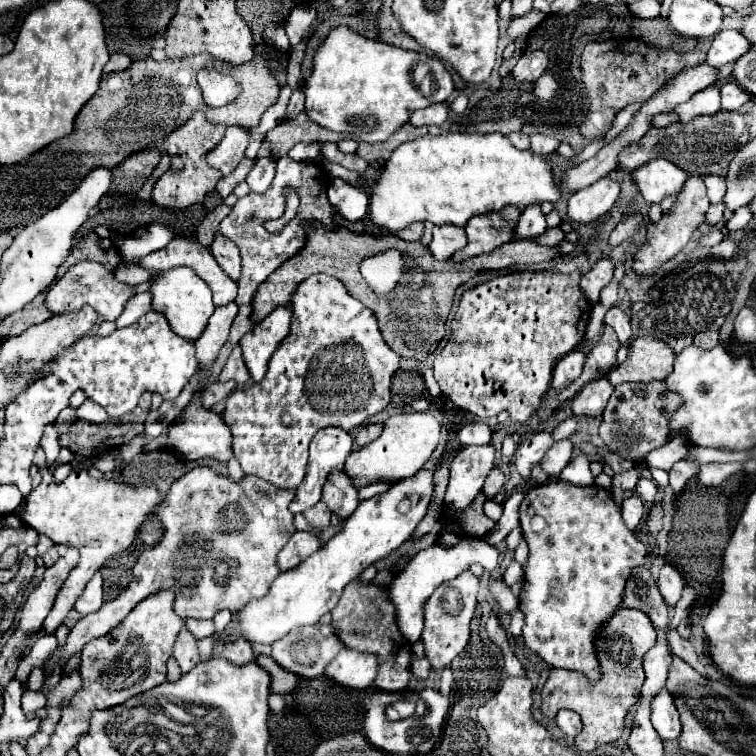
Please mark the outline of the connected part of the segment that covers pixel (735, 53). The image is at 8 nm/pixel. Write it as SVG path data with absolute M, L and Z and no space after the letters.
M724 29L714 37L706 55L706 63L710 63L712 67L722 67L740 59L746 51L750 51L750 43L738 31Z

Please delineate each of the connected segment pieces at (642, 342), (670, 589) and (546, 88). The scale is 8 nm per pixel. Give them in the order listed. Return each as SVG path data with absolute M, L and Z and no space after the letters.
M638 337L630 343L626 361L614 367L606 379L612 385L626 381L664 381L672 373L672 363L674 351L664 341L658 341L654 337Z
M674 565L662 567L662 571L658 575L658 589L668 607L676 605L676 601L680 599L682 587L684 587L684 577L678 573L678 569Z
M544 73L534 85L534 93L538 95L540 101L552 101L556 91L558 91L558 83L556 83L552 73Z

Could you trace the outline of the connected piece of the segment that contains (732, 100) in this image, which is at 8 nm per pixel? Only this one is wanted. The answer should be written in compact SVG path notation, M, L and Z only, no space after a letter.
M726 83L720 89L720 105L726 111L734 111L738 107L742 107L742 103L746 103L746 99L750 99L750 93L746 93L742 87L738 87L736 83Z

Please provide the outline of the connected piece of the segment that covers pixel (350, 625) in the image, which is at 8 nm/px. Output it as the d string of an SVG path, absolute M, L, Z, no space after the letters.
M350 583L344 587L338 605L332 611L332 627L346 647L356 651L370 651L378 655L378 675L374 685L382 691L402 691L406 689L410 673L410 645L400 635L394 621L394 605L388 599L388 589L376 587L372 583Z

